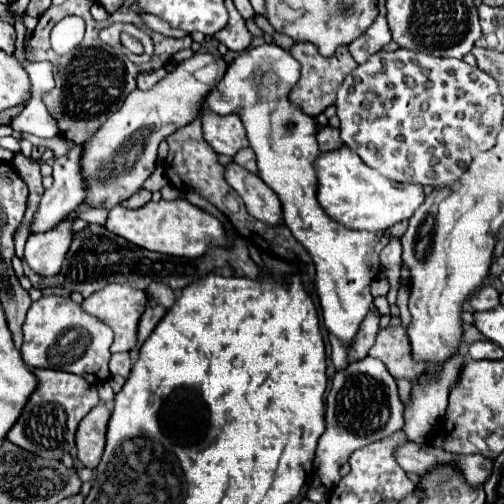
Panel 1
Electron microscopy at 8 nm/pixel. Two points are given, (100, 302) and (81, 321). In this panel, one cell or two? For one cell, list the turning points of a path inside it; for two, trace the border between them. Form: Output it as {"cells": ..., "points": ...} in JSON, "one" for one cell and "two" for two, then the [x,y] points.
{"cells":"two","points":[[81,304],[85,311],[103,320],[104,324],[107,324],[114,331],[113,344],[110,348],[112,353]]}

